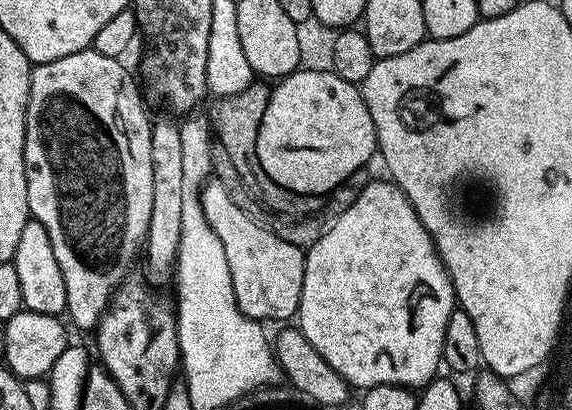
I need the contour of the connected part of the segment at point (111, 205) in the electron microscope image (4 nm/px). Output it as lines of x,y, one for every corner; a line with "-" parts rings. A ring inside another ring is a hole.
85,50
78,54
70,54
66,58
58,58
54,62
46,62
33,67
30,94
26,106
26,130
24,131
24,165
26,166
26,194
31,219
42,222
46,234
50,234
50,246
54,246
54,258
58,258
58,270
62,270
62,279
66,282
66,316
71,327
95,329
113,303
112,295
116,287
128,276
132,263
138,260
142,245
148,239
150,226
150,205
154,203
154,166
150,162
150,138
153,121
148,120
148,112
144,109
144,100
140,97
140,88
136,85
137,77
127,72
120,65
121,61
114,56
98,54
94,50

